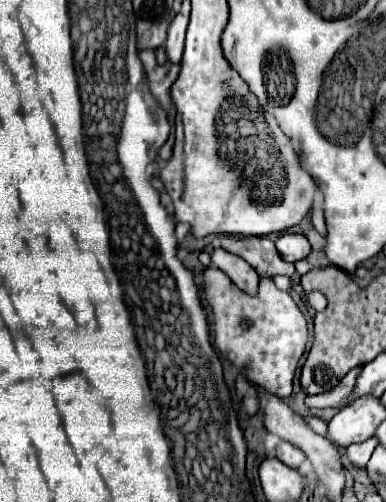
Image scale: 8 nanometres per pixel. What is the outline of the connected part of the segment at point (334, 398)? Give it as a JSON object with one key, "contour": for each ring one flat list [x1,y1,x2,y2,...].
{"contour":[[361,367,351,369,351,371,341,379,341,383,339,383,335,389,331,389,331,391,327,391,327,393,321,393,321,395,307,395,307,397,305,397,305,405,307,405,309,409,313,409,313,407,319,407,319,409,339,407,339,405,351,395,353,385,355,385,355,379,357,379,357,375,359,375,359,369,361,369]]}

